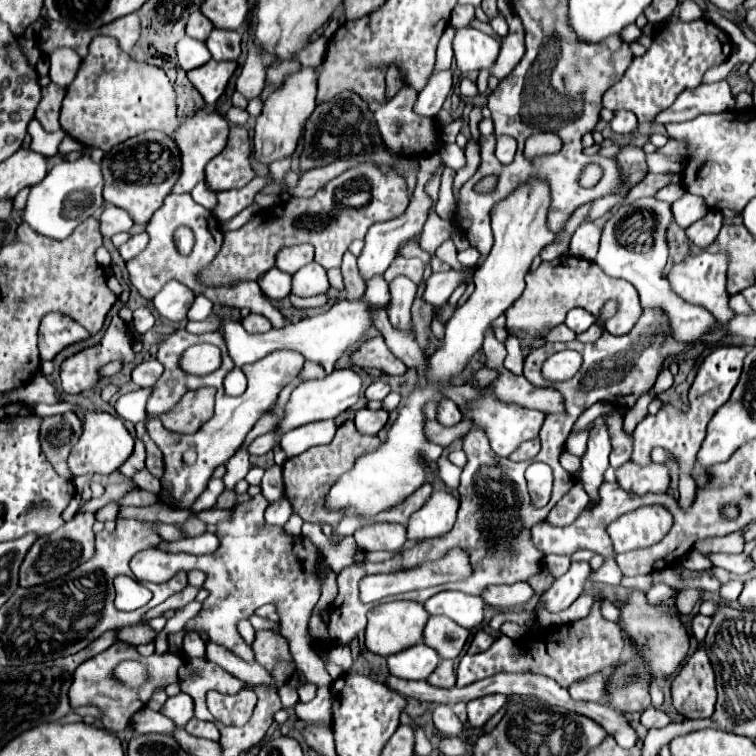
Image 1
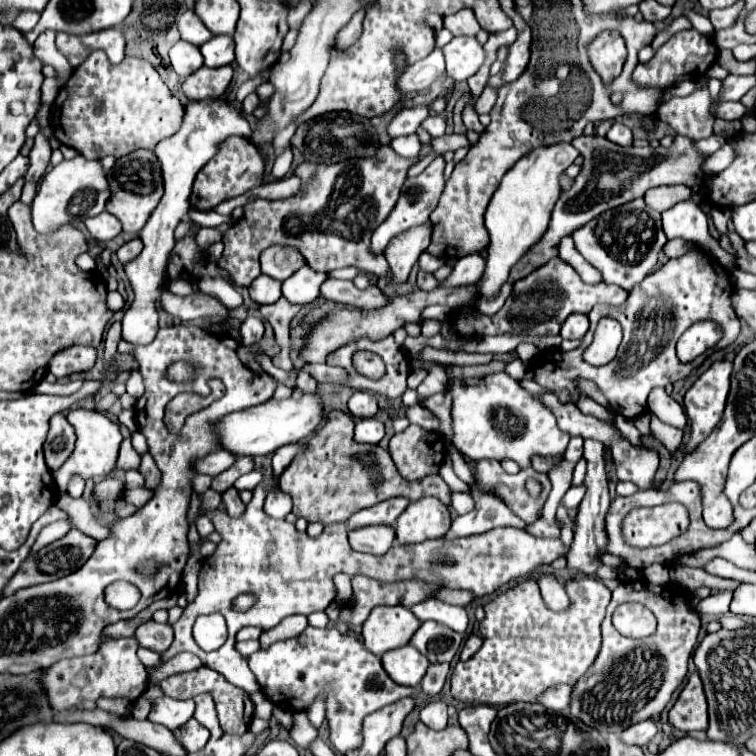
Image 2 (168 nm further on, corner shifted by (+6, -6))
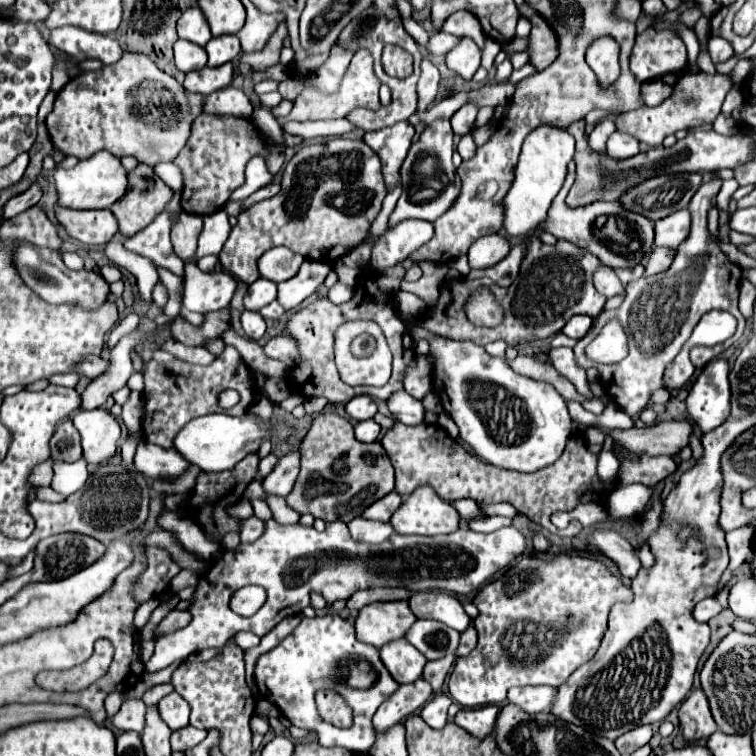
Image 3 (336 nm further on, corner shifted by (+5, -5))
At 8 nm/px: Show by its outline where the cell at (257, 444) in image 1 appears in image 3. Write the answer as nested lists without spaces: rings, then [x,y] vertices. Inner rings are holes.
[[[141,441],[135,453],[135,467],[151,479],[157,477],[181,477],[191,463],[175,449],[159,449],[149,441]]]

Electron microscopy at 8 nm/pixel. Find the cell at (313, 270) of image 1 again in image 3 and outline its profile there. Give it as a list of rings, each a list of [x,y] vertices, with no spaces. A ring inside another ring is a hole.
[[[303,261],[299,273],[285,283],[279,283],[279,295],[277,299],[285,309],[293,309],[299,303],[303,303],[309,295],[317,291],[319,285],[323,285],[327,273],[331,271],[329,263],[323,261]]]

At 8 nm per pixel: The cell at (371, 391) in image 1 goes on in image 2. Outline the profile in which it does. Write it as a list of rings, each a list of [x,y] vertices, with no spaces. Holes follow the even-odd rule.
[[[354,392],[348,400],[348,408],[354,418],[370,418],[378,412],[378,400],[372,392]]]

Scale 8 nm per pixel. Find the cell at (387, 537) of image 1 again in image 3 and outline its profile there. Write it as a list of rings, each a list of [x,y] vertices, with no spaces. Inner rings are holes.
[[[357,517],[355,521],[351,521],[349,531],[355,541],[363,541],[363,543],[371,543],[371,545],[381,545],[383,541],[387,541],[393,535],[393,529],[389,523],[367,521],[363,517]]]

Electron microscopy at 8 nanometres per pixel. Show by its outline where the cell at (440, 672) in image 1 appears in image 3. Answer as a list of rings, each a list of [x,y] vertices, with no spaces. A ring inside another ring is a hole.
[[[443,657],[443,661],[427,661],[423,679],[431,683],[433,691],[439,691],[443,687],[443,681],[445,681],[453,661],[455,661],[455,657]]]

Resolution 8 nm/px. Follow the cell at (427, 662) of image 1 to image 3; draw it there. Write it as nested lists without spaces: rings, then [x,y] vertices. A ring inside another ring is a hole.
[[[405,639],[383,645],[381,661],[397,683],[415,683],[423,675],[427,659],[417,649],[411,649]]]

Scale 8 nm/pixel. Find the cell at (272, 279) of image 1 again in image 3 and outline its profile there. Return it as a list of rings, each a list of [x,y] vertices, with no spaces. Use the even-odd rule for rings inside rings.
[[[259,277],[255,283],[249,285],[249,291],[245,295],[245,309],[257,311],[275,299],[277,299],[277,285],[271,283],[269,279]]]

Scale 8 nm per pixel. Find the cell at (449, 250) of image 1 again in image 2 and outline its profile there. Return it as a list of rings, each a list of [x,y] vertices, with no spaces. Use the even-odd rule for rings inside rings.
[[[422,254],[420,260],[418,260],[418,266],[420,266],[420,270],[424,270],[424,272],[436,272],[442,264],[444,264],[444,260],[442,260],[442,258],[436,258],[436,256],[432,256],[432,254]]]

